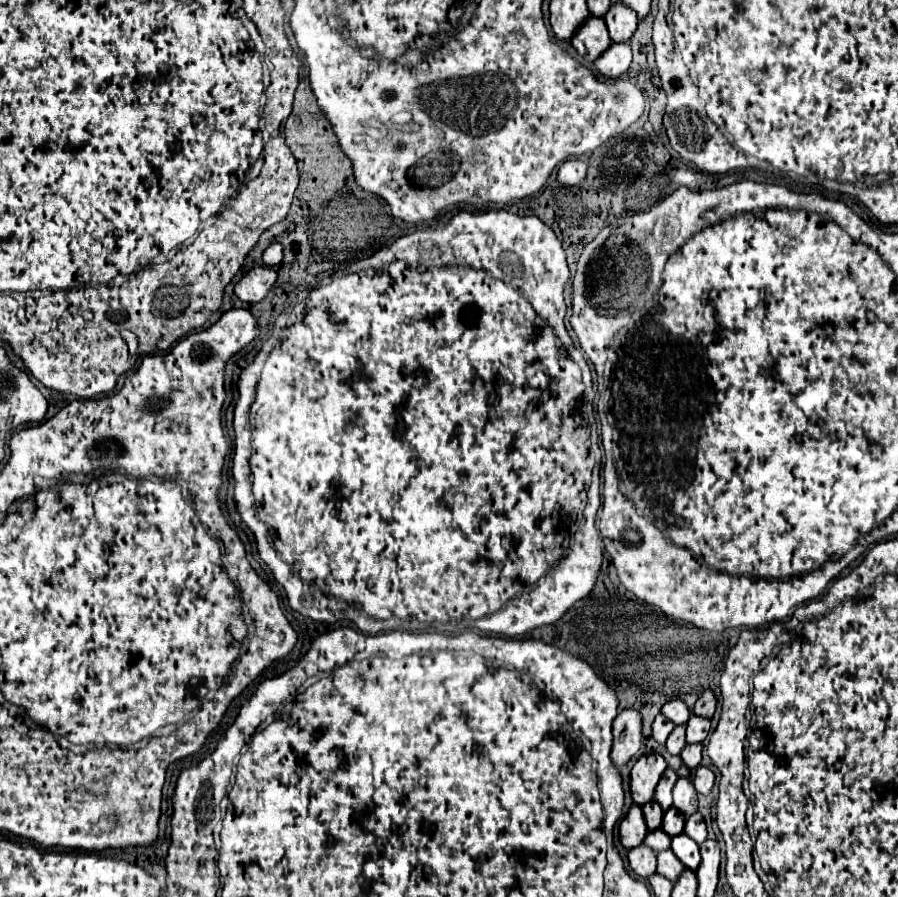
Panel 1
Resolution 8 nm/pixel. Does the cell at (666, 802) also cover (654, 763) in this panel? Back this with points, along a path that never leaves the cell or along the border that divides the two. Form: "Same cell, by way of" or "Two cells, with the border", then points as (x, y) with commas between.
Two cells, with the border (653, 799), (653, 797), (655, 796), (656, 786), (658, 785), (660, 778), (662, 778), (664, 770), (669, 765)

